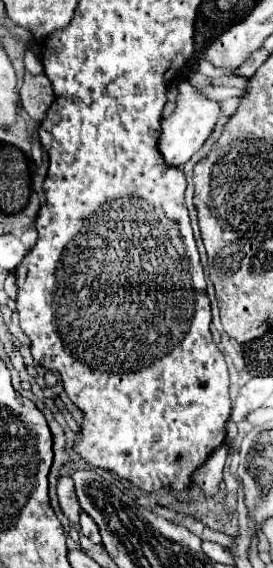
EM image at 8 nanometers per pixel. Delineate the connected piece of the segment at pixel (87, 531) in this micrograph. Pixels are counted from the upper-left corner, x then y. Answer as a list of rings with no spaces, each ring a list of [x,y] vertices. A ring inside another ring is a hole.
[[[81,513],[79,525],[81,525],[81,533],[83,533],[91,543],[101,545],[101,535],[99,535],[99,531],[97,531],[97,525],[91,523],[91,517],[85,517],[85,513]]]

